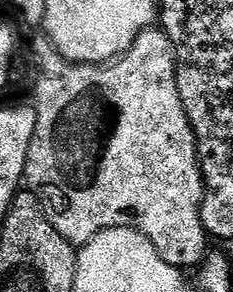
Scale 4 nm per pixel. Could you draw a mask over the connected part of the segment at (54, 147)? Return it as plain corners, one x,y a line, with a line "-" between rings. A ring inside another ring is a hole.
150,27
144,29
133,41
133,46
126,53
121,54
112,63
102,63
99,65
83,65
68,61
68,59
53,46
53,42
48,36
40,35
33,41
33,53
38,63
37,71
37,101
35,97
35,122
33,126
32,145
27,155
25,164
25,180
28,192
33,193
41,201
45,208
45,213
49,216
49,221
67,239
74,245
80,247
93,238
96,233
102,233
105,229
128,229
130,227
138,229
143,236
159,251
159,255
167,263
171,263
177,269
182,271
192,270
200,266
210,252
211,238
205,232
203,219
201,218
201,204
205,198
205,176
201,174
201,161
197,158
197,136
189,119
187,111
183,107
183,99
179,95
177,86
177,50
173,47
173,40
167,36
164,29
160,27
-
101,101
101,109
105,113
113,116
113,134
109,137
109,142
105,145
105,154
101,157
101,166
97,173
93,173
93,160
96,159
97,149
101,145
101,129
97,126
97,117
93,113
77,113
74,117
69,117
69,105
97,105

